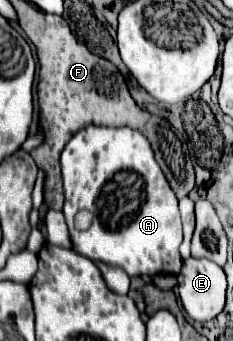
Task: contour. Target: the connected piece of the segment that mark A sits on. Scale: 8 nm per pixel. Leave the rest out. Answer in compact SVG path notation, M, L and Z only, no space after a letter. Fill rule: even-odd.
M89 125L89 127L83 127L79 133L75 133L71 137L71 141L65 145L63 153L61 153L61 171L63 171L63 189L65 189L65 205L63 205L63 213L65 213L65 221L67 221L67 227L69 227L69 233L71 233L71 249L95 263L105 263L105 265L111 265L111 267L121 267L129 277L153 277L157 273L161 275L177 275L179 269L181 269L181 255L179 255L179 245L181 245L181 239L183 239L183 233L181 233L181 219L179 219L179 209L177 209L177 197L173 193L173 189L169 187L161 167L157 165L155 157L153 157L153 149L149 145L149 141L143 137L143 133L135 131L135 129L129 129L129 127L119 127L119 129L111 129L111 127L95 127L95 125ZM79 211L91 211L93 213L93 223L89 229L85 231L77 231L75 229L75 215Z

